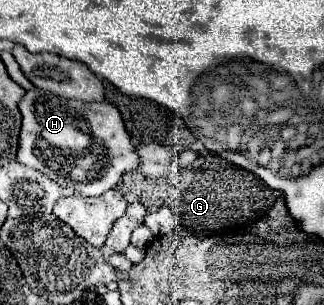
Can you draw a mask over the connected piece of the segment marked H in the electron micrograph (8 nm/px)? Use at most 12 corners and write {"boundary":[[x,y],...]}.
{"boundary":[[32,88],[18,160],[82,196],[138,166],[120,112]]}

